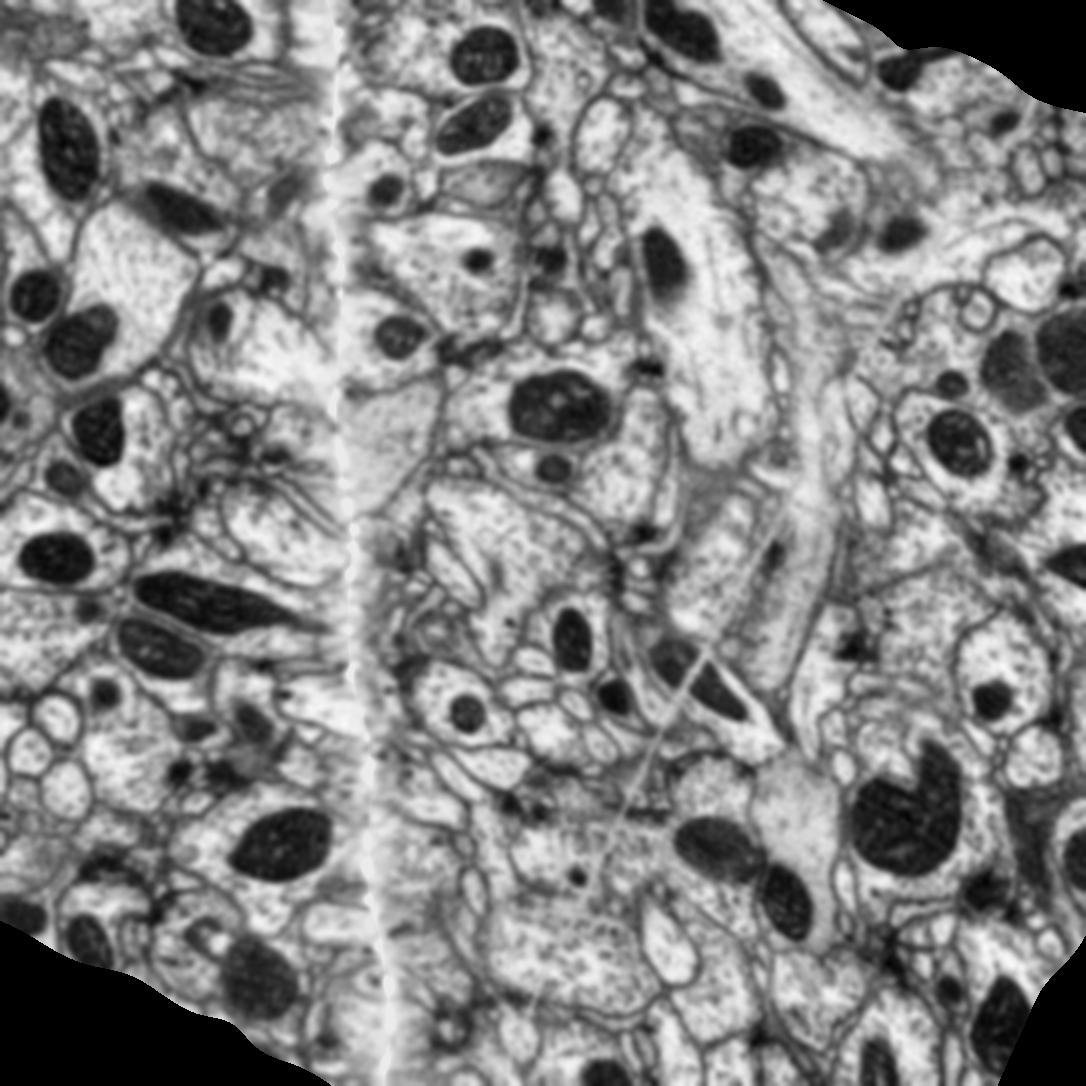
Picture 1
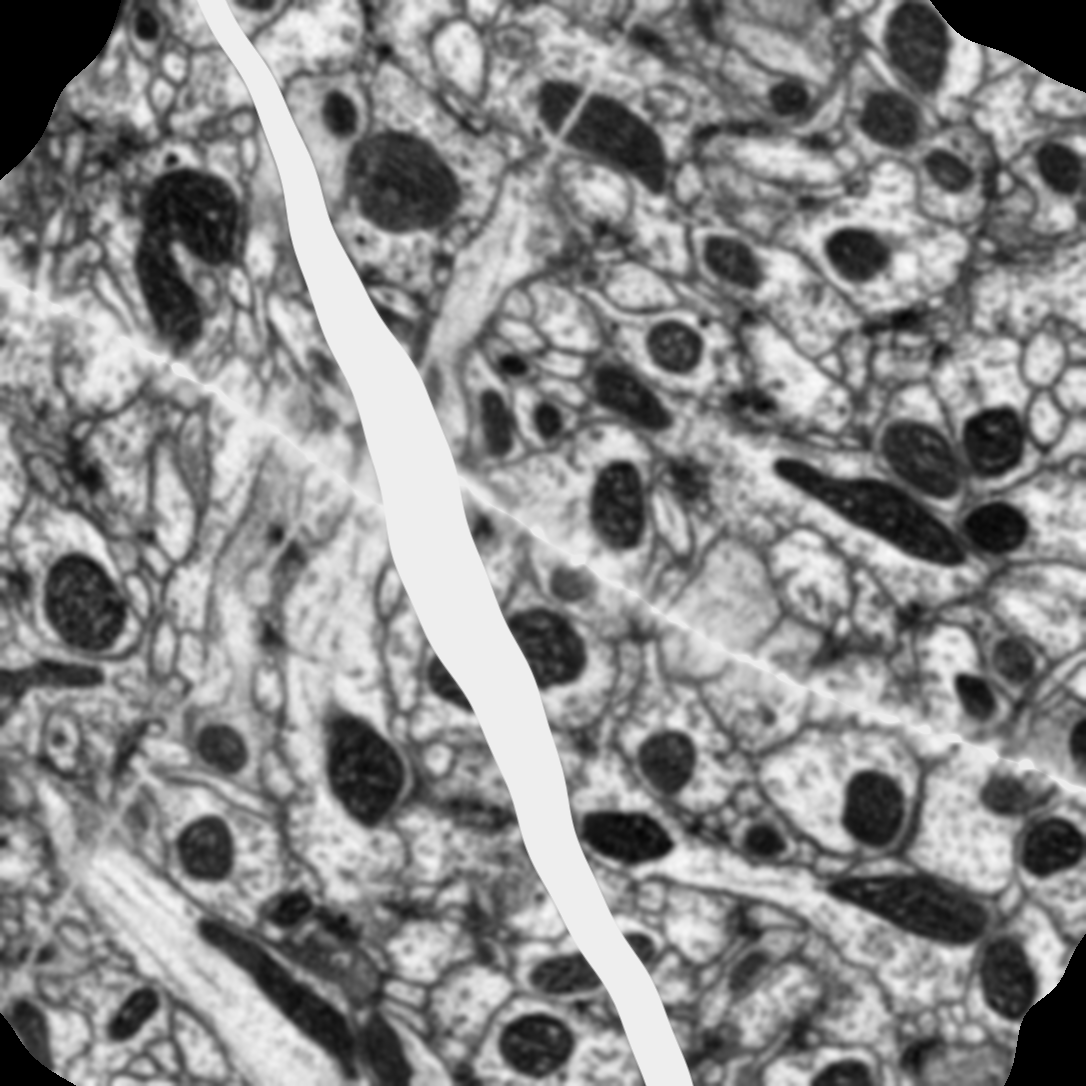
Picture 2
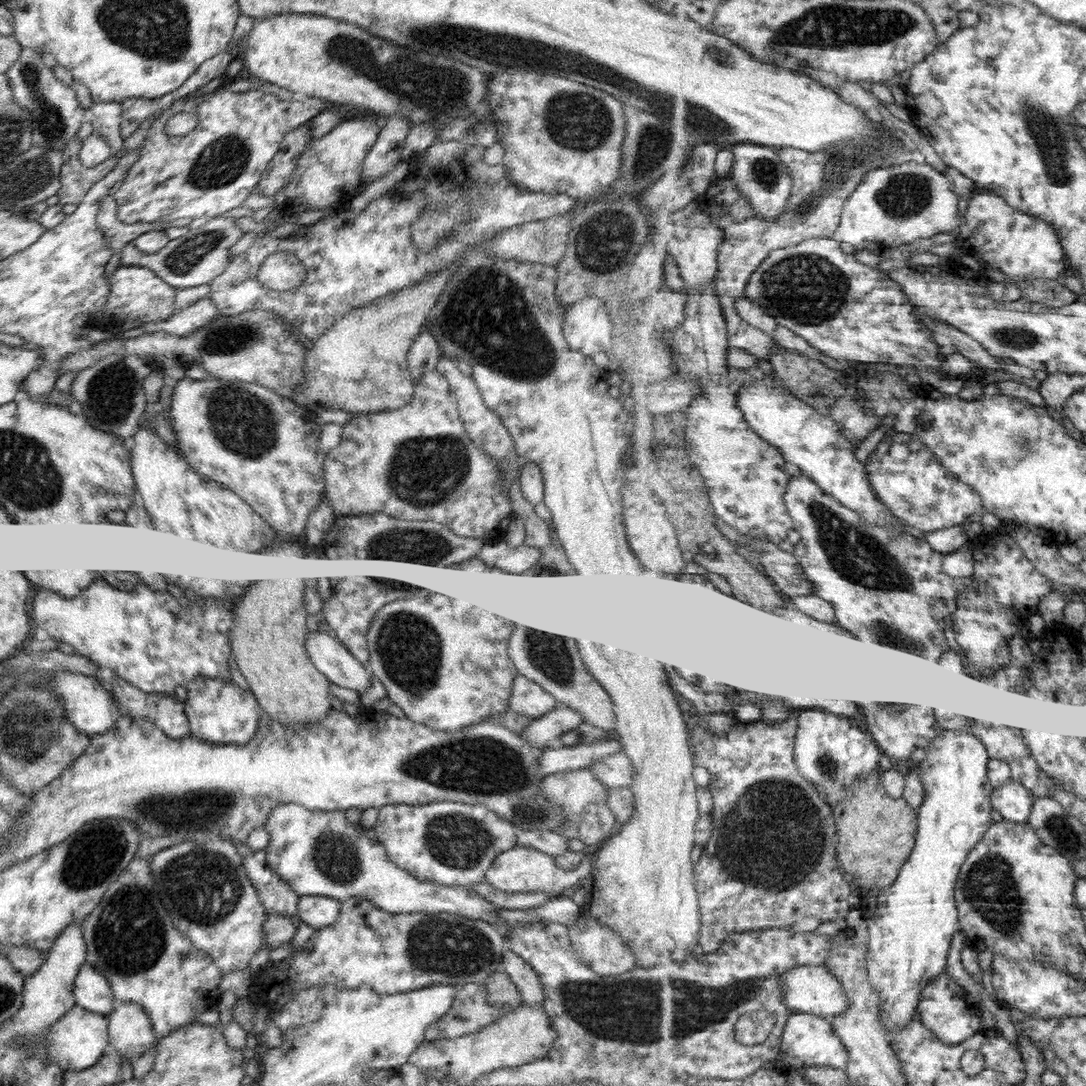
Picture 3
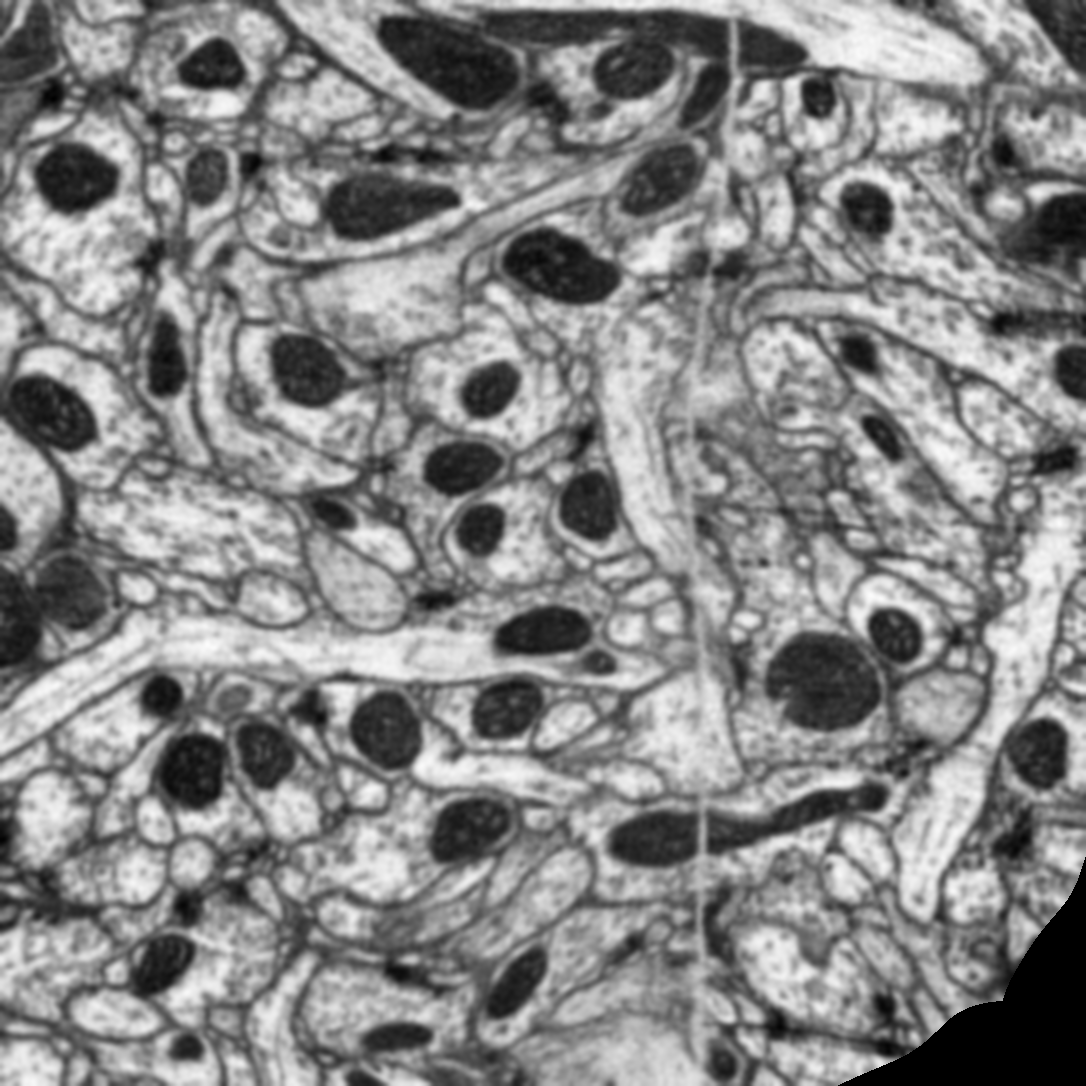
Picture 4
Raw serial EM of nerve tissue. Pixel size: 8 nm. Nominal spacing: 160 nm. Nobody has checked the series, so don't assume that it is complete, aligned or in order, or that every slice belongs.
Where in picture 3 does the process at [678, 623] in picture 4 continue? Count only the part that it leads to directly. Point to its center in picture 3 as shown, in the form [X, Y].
[615, 771]

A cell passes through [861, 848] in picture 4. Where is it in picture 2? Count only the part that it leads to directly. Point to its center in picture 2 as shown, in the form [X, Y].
[455, 47]

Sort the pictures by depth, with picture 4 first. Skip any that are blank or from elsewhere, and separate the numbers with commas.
4, 3, 2, 1

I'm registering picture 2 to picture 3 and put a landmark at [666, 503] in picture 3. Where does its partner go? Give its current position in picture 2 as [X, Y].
[300, 478]

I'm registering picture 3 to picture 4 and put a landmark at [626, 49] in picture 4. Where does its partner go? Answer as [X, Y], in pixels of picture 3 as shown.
[573, 89]

